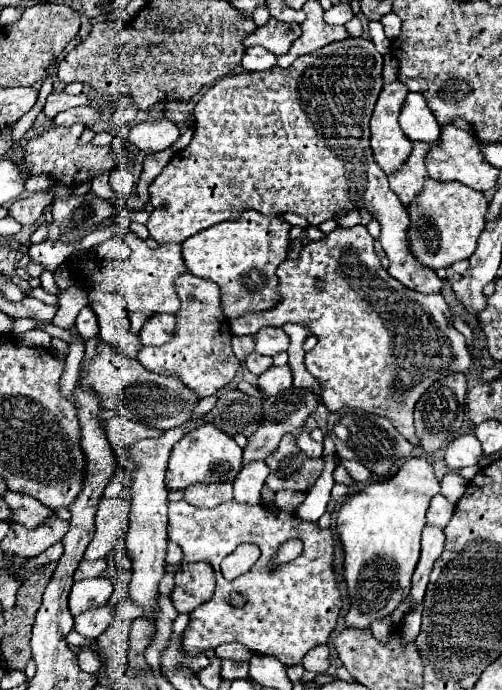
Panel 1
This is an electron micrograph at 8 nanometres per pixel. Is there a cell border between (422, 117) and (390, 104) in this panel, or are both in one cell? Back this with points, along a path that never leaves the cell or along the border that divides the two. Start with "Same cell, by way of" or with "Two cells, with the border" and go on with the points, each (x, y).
Two cells, with the border (410, 92), (406, 94), (398, 122), (403, 133), (412, 142)

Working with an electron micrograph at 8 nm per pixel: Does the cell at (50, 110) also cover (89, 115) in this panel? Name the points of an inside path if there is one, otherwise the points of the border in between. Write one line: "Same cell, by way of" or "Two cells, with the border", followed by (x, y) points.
Two cells, with the border (53, 122), (53, 119), (59, 113), (62, 113), (67, 109), (73, 107), (88, 106), (91, 104)

